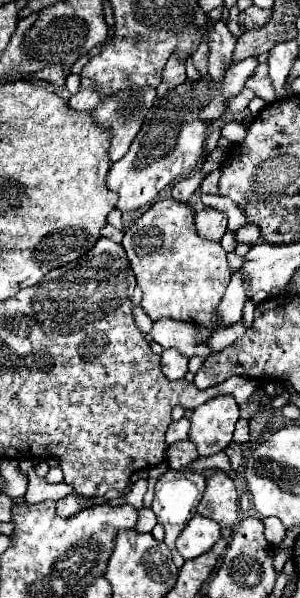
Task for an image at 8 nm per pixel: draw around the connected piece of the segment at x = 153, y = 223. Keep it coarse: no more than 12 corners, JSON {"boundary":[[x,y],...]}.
{"boundary":[[153,203],[125,231],[141,307],[225,329],[233,273],[189,205]]}

